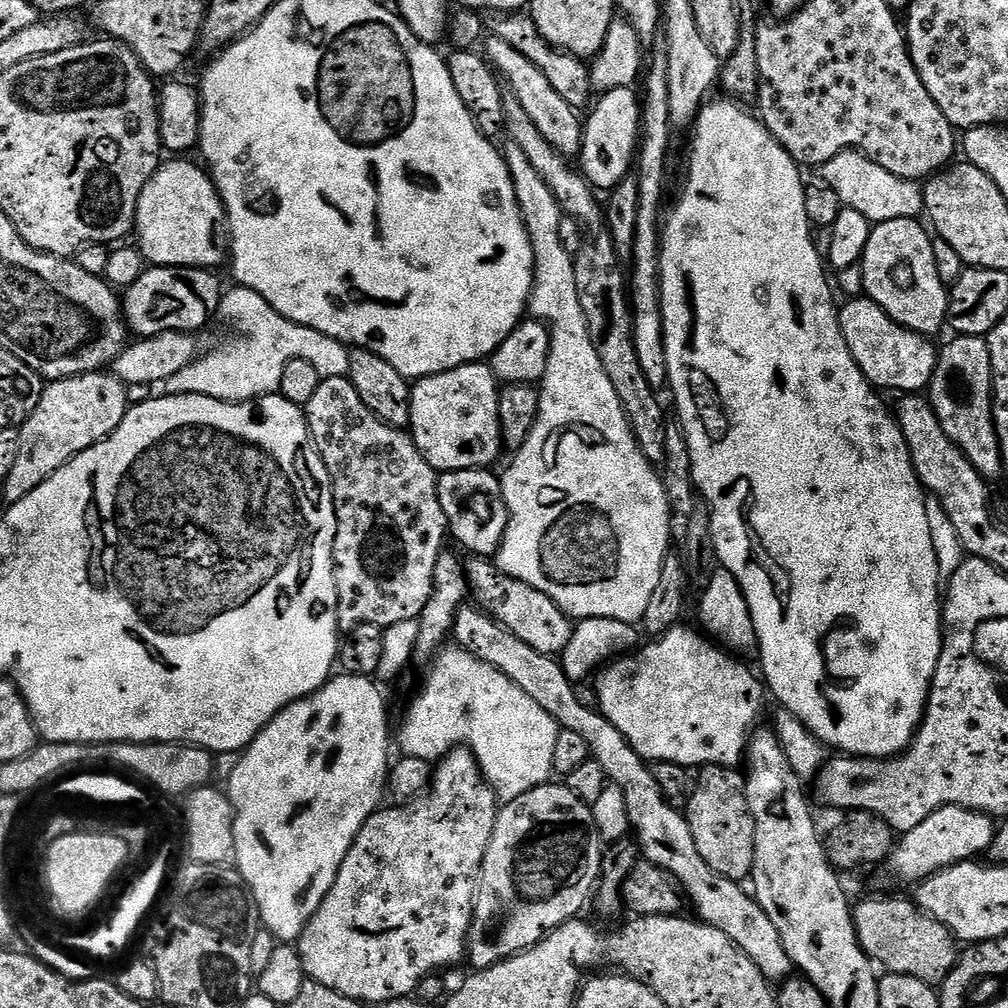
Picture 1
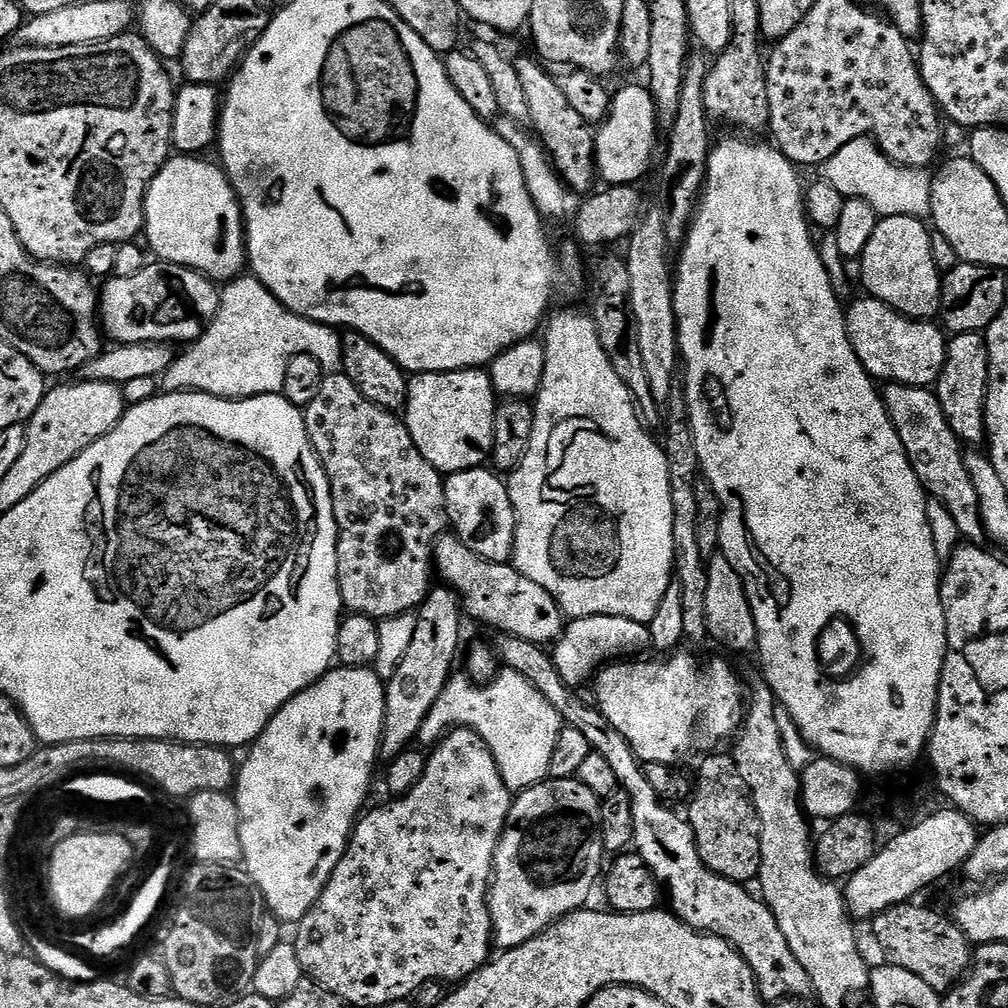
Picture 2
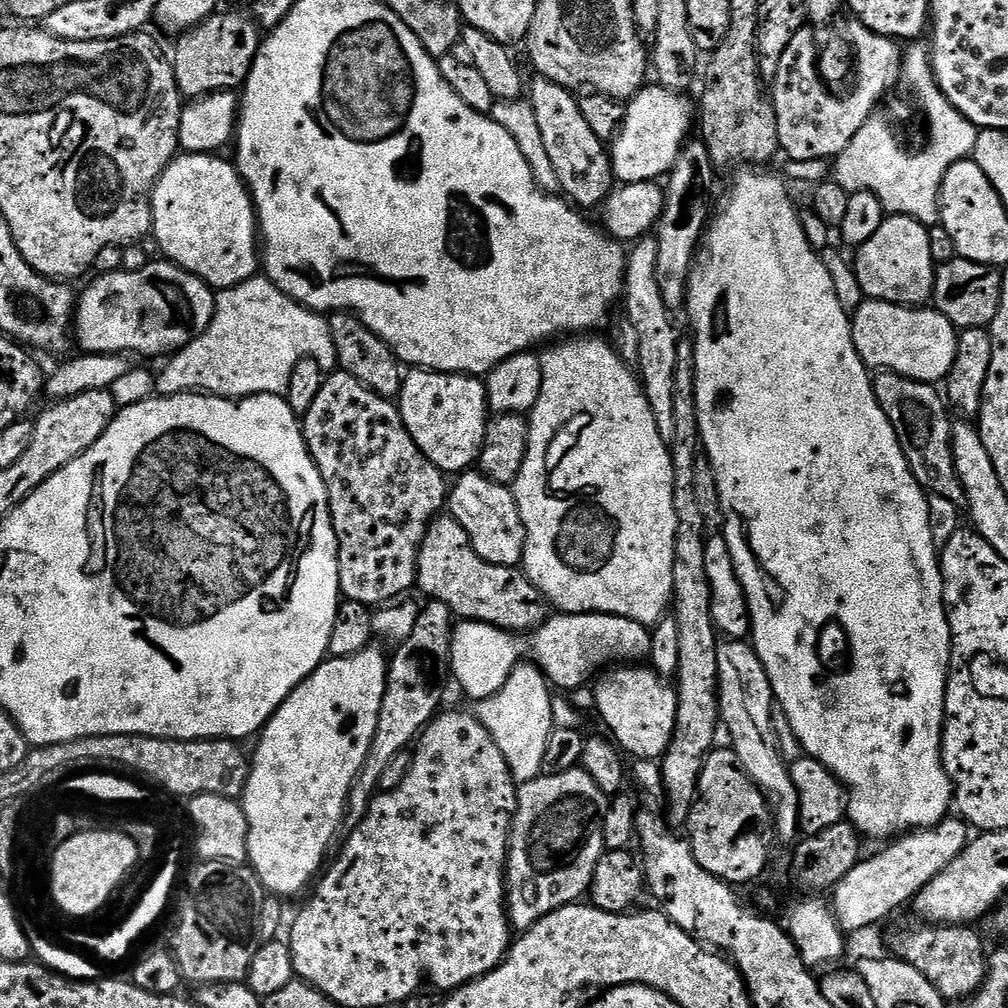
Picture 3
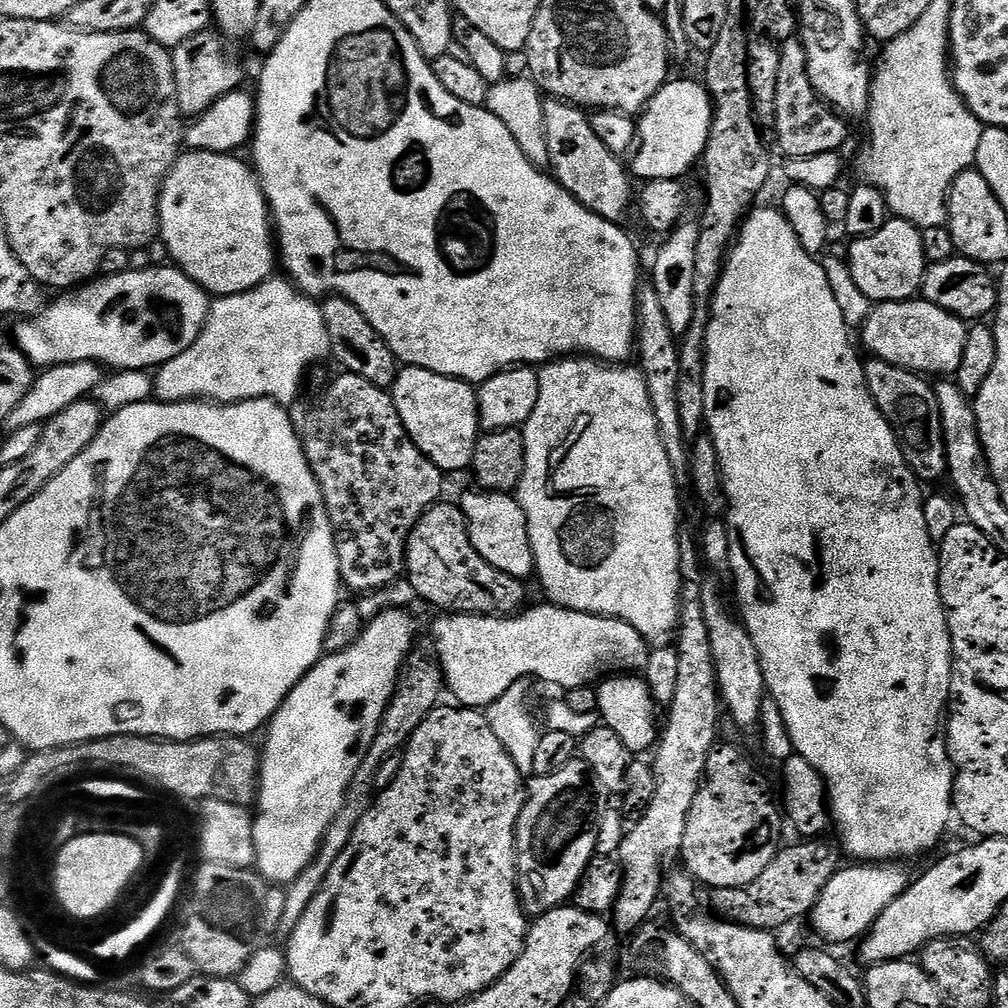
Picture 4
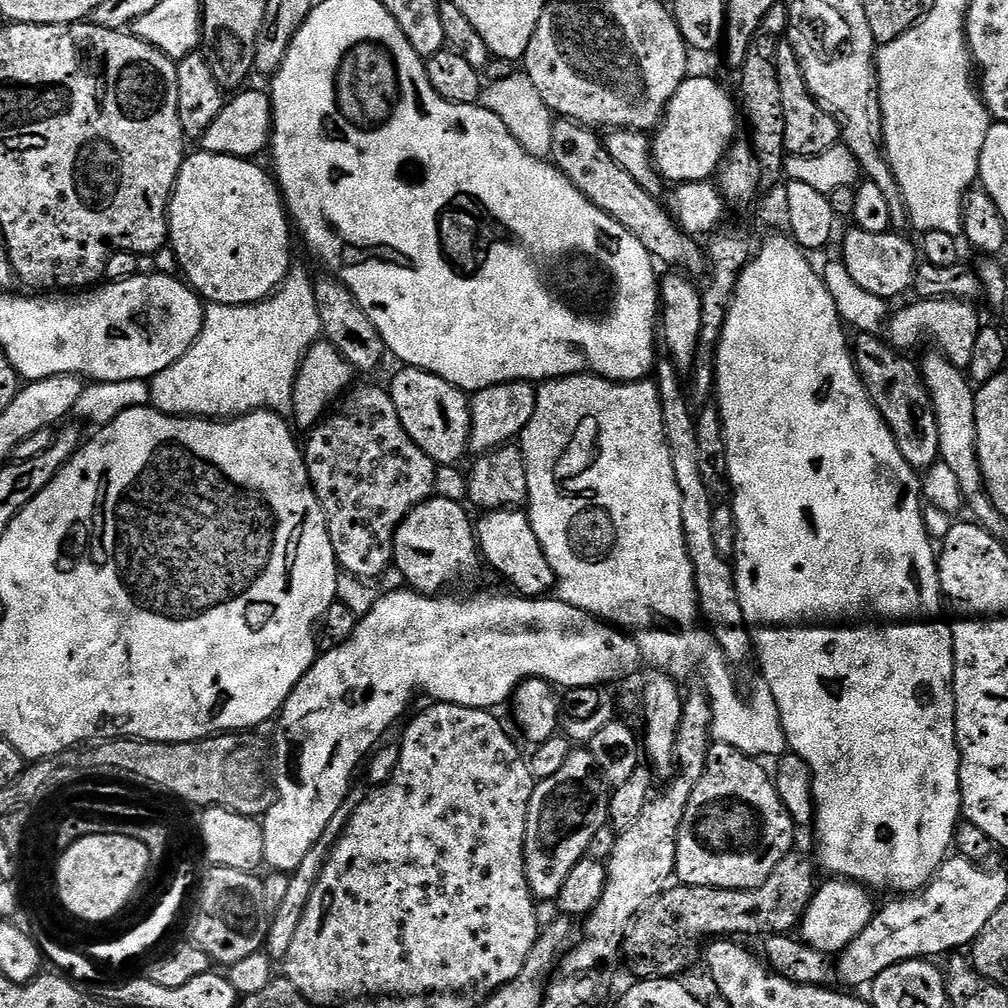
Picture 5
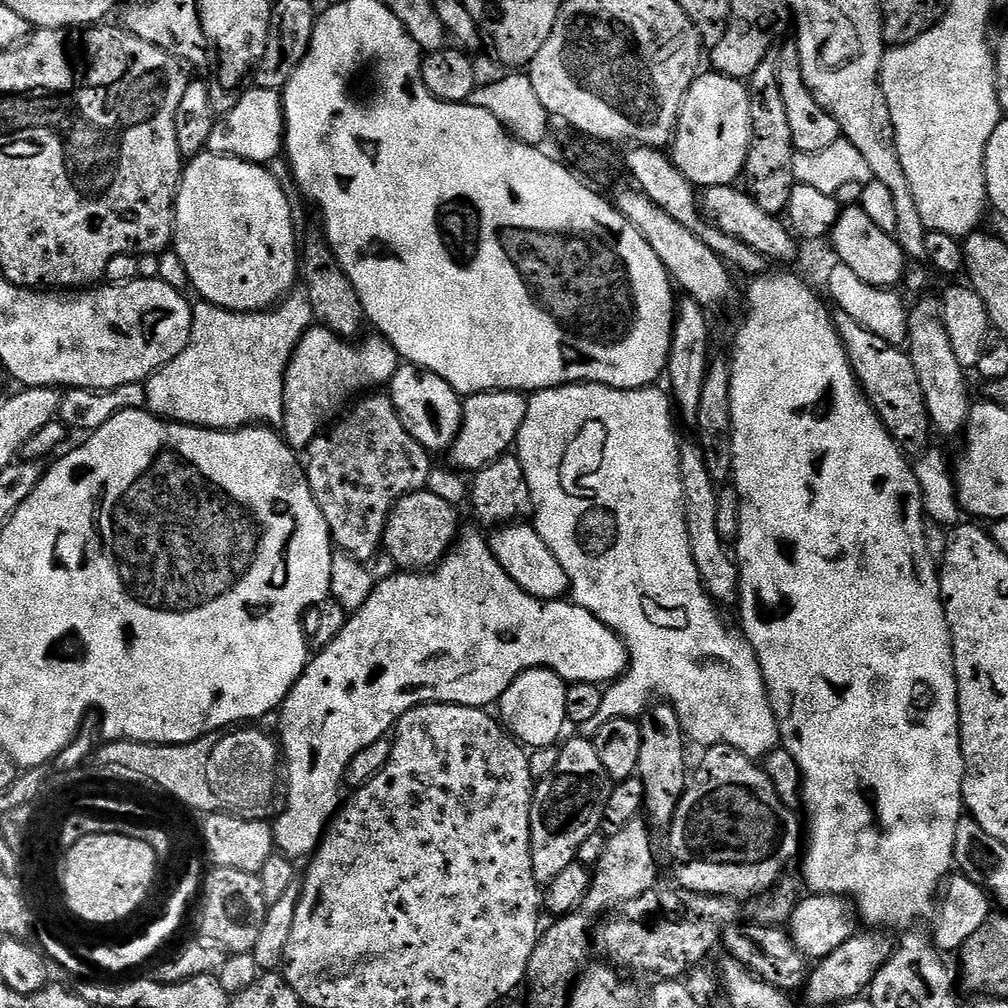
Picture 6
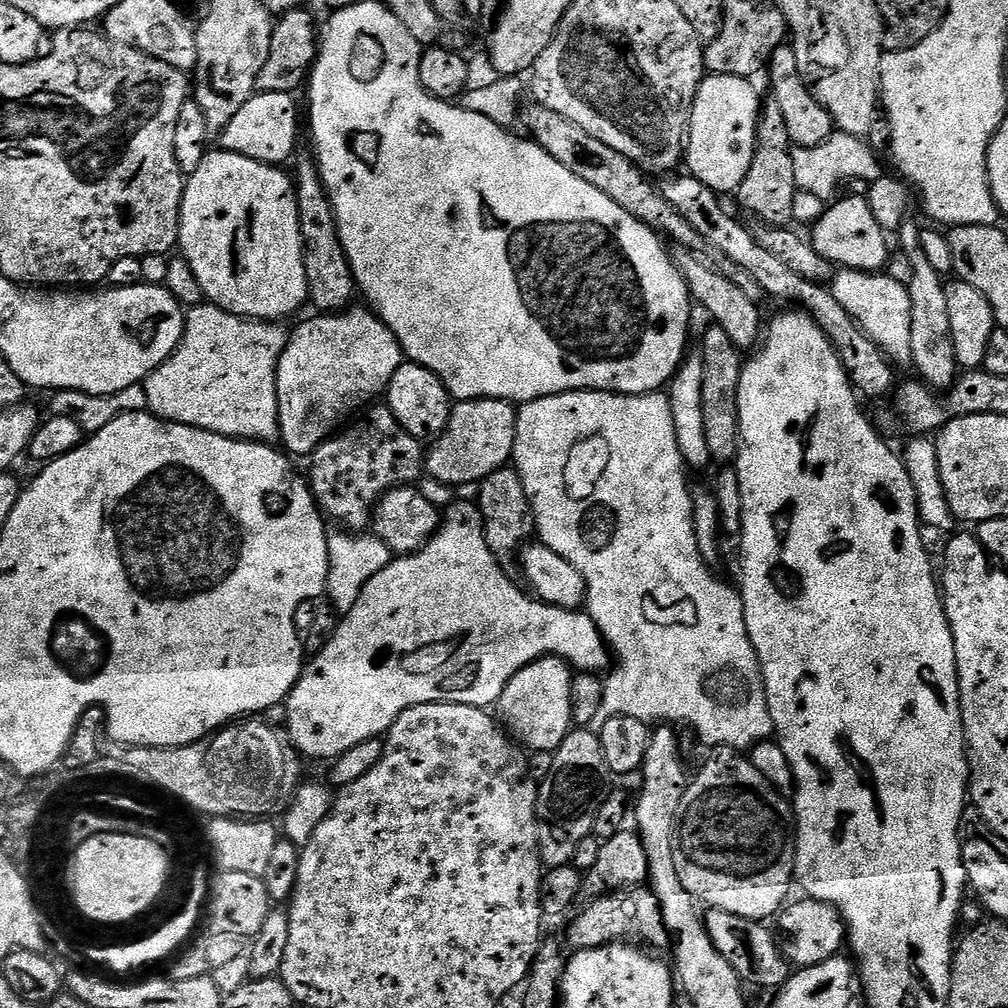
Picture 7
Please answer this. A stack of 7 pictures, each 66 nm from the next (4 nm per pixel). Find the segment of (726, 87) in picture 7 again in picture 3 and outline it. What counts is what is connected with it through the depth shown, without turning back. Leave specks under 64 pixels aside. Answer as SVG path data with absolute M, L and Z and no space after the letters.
M652 82L640 89L631 100L627 101L624 109L624 122L616 134L615 140L610 144L610 155L612 158L613 177L621 185L642 183L644 181L659 181L667 177L672 171L674 162L680 157L680 153L689 139L688 130L694 122L694 104L688 101L687 95L679 92L671 92L668 88L662 88L659 84Z

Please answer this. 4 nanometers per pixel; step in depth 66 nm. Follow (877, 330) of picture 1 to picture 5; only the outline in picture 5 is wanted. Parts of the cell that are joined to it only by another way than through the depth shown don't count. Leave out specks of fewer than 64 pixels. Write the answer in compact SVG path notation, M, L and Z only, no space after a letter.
M917 299L916 304L908 304L905 308L900 308L891 313L886 324L886 339L893 348L901 353L911 353L911 348L916 348L923 342L924 336L929 336L933 340L935 347L944 353L946 359L958 366L961 370L967 370L970 366L970 357L974 354L974 345L982 327L980 316L976 313L976 304L967 300L922 300Z

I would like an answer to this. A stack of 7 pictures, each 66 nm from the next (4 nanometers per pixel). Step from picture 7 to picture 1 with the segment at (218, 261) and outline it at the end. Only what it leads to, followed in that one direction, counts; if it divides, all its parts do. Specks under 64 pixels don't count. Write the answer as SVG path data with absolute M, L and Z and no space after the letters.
M172 158L161 163L160 169L150 178L138 198L136 211L135 239L140 253L149 265L162 268L202 268L216 270L220 263L225 263L230 252L230 229L228 216L224 212L224 203L216 193L211 176L199 163L191 164L188 158Z

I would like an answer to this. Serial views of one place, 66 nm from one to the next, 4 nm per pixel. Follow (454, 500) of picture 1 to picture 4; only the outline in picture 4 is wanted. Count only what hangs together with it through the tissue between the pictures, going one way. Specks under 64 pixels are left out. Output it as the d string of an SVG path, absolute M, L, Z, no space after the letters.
M475 491L466 493L458 500L464 517L468 520L468 533L470 542L474 542L474 550L478 550L478 554L482 554L490 566L502 570L502 574L527 581L535 573L536 559L530 546L526 514L519 500L515 495L505 492Z

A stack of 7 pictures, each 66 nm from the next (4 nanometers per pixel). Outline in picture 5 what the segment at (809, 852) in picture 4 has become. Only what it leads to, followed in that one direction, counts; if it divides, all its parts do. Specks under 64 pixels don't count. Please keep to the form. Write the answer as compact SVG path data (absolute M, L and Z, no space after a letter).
M799 851L789 852L782 862L778 862L776 869L757 888L711 888L710 886L672 886L662 895L656 897L633 923L626 933L622 945L622 956L632 967L633 977L641 980L653 978L676 978L692 963L699 961L702 949L709 938L748 938L744 936L770 936L789 935L804 919L804 911L810 906L812 895L818 887L816 872L818 868L804 856L799 856Z

